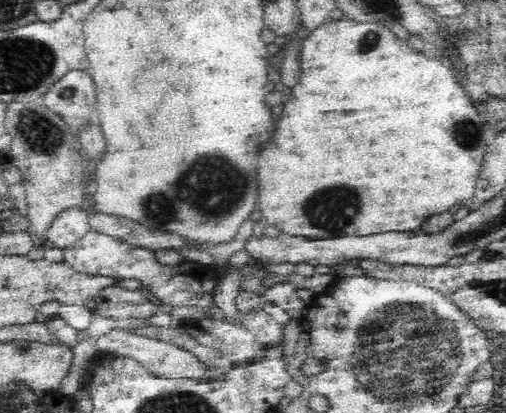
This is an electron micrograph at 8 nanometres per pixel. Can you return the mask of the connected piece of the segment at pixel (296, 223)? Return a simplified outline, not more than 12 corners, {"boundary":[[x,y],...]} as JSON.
{"boundary":[[381,24],[311,30],[258,161],[266,224],[420,230],[490,134]]}

